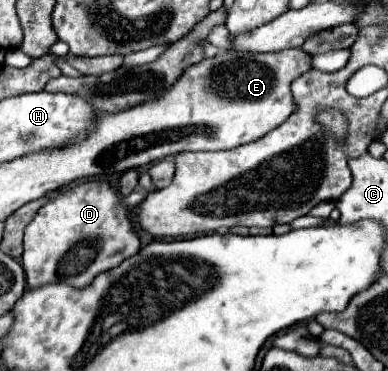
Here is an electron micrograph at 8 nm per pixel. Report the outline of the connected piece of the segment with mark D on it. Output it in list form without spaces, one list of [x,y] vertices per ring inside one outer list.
[[[87,181],[75,187],[69,187],[67,191],[51,191],[47,193],[49,201],[39,209],[31,225],[25,229],[25,253],[23,253],[23,269],[27,275],[27,285],[45,285],[45,283],[71,283],[75,287],[89,285],[95,275],[117,267],[123,259],[135,255],[141,247],[139,233],[133,227],[131,221],[131,209],[123,207],[123,195],[111,187],[107,181]]]

